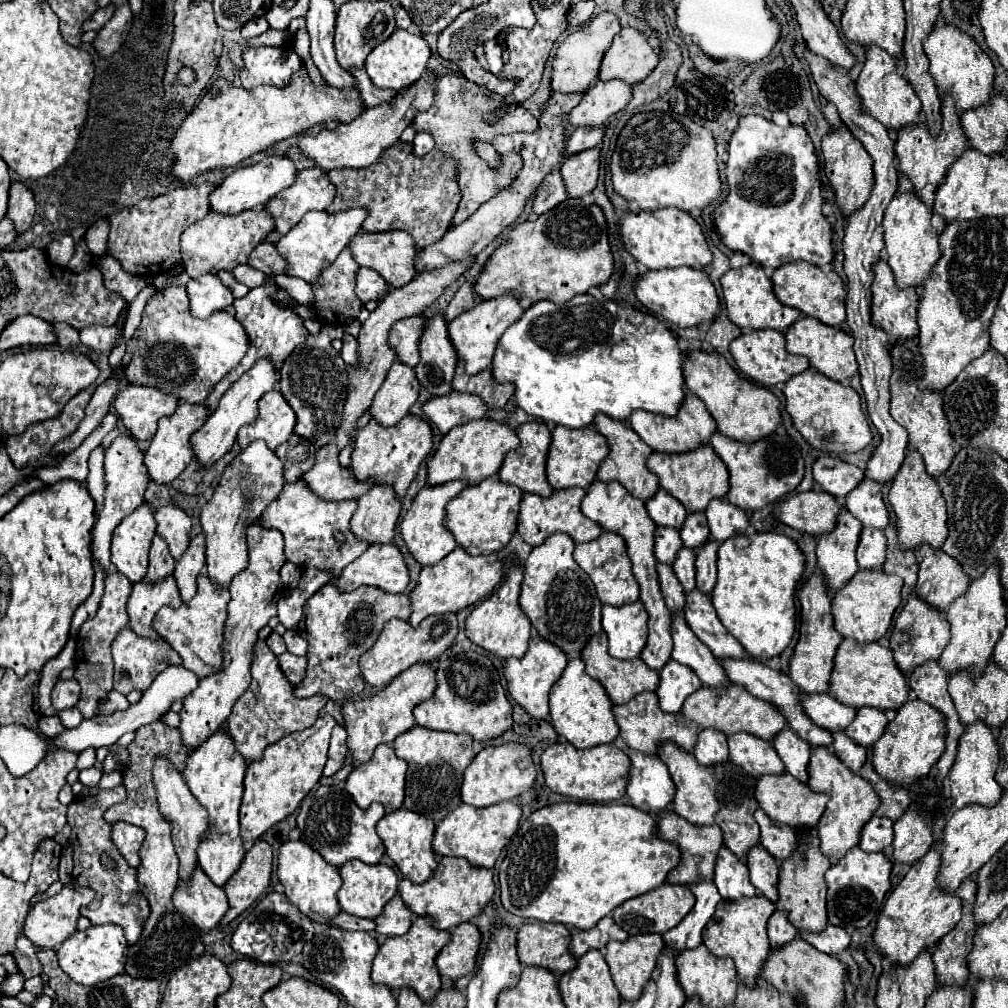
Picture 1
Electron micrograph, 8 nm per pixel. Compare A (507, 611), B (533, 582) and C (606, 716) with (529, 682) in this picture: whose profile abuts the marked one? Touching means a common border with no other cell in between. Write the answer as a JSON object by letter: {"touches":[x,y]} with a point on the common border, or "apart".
{"A":{"touches":[523,654]},"B":{"touches":[553,643]},"C":{"touches":[552,685]}}

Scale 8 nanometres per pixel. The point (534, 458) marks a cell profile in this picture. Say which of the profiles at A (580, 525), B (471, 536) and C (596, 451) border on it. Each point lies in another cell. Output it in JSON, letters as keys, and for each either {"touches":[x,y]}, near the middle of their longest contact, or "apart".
{"A":{"touches":[539,494]},"B":{"touches":[509,483]},"C":{"touches":[545,462]}}

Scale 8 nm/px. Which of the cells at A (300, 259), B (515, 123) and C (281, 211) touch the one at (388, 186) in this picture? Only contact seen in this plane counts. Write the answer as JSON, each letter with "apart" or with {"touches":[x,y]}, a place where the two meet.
{"A":{"touches":[352,208]},"B":{"touches":[455,179]},"C":{"touches":[335,190]}}

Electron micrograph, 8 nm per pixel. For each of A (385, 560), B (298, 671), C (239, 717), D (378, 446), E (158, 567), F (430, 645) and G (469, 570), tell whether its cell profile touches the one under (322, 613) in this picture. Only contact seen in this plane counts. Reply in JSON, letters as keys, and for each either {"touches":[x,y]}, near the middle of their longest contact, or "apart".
{"A":{"touches":[368,586]},"B":{"touches":[304,671]},"C":{"touches":[309,696]},"D":"apart","E":"apart","F":{"touches":[371,646]},"G":{"touches":[409,606]}}

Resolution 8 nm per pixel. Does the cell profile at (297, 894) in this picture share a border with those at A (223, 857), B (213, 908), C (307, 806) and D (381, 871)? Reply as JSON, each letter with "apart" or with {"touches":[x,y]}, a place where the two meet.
{"A":"apart","B":"apart","C":{"touches":[319,853]},"D":{"touches":[338,889]}}

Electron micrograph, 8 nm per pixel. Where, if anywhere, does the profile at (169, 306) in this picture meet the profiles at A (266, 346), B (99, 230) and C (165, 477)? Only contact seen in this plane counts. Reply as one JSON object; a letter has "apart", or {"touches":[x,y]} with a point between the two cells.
{"A":{"touches":[240,359]},"B":"apart","C":{"touches":[190,403]}}

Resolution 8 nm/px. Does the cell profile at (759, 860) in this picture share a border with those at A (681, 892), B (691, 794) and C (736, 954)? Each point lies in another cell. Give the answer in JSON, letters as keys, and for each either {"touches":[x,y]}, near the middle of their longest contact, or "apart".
{"A":"apart","B":{"touches":[748,850]},"C":{"touches":[767,898]}}

